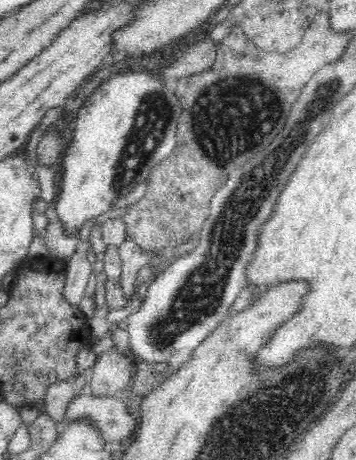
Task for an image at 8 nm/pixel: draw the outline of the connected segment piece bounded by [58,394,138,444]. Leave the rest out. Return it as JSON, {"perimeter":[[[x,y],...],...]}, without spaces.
{"perimeter":[[[82,394],[82,396],[72,397],[68,401],[62,424],[58,425],[58,429],[60,430],[63,426],[71,423],[88,421],[92,427],[100,431],[100,437],[102,437],[104,444],[117,441],[126,443],[135,434],[138,424],[138,420],[128,411],[127,405],[125,401],[119,401],[114,396],[97,397],[95,395],[88,396],[88,394]]]}

